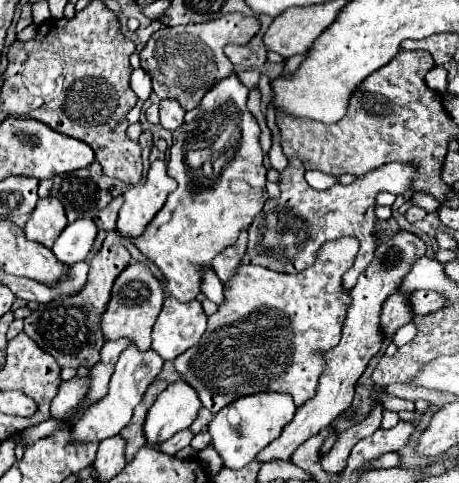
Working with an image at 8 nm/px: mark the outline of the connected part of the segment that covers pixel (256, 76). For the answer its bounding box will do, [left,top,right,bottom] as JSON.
[238,69,260,89]

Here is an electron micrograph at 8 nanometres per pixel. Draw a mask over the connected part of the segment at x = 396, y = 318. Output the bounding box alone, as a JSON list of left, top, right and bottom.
[382,293,410,337]

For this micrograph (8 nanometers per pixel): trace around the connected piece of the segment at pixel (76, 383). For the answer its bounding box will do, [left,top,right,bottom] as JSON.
[50,377,88,419]

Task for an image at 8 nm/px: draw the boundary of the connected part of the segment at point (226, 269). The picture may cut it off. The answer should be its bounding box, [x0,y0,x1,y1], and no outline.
[212,229,248,283]

